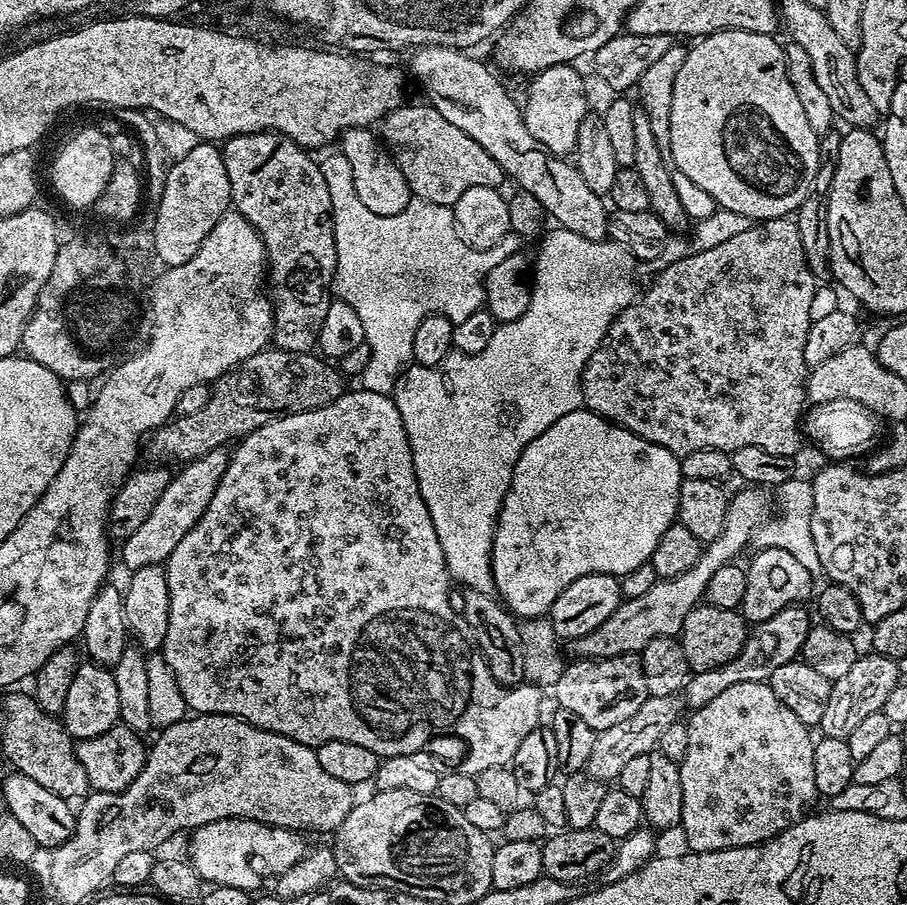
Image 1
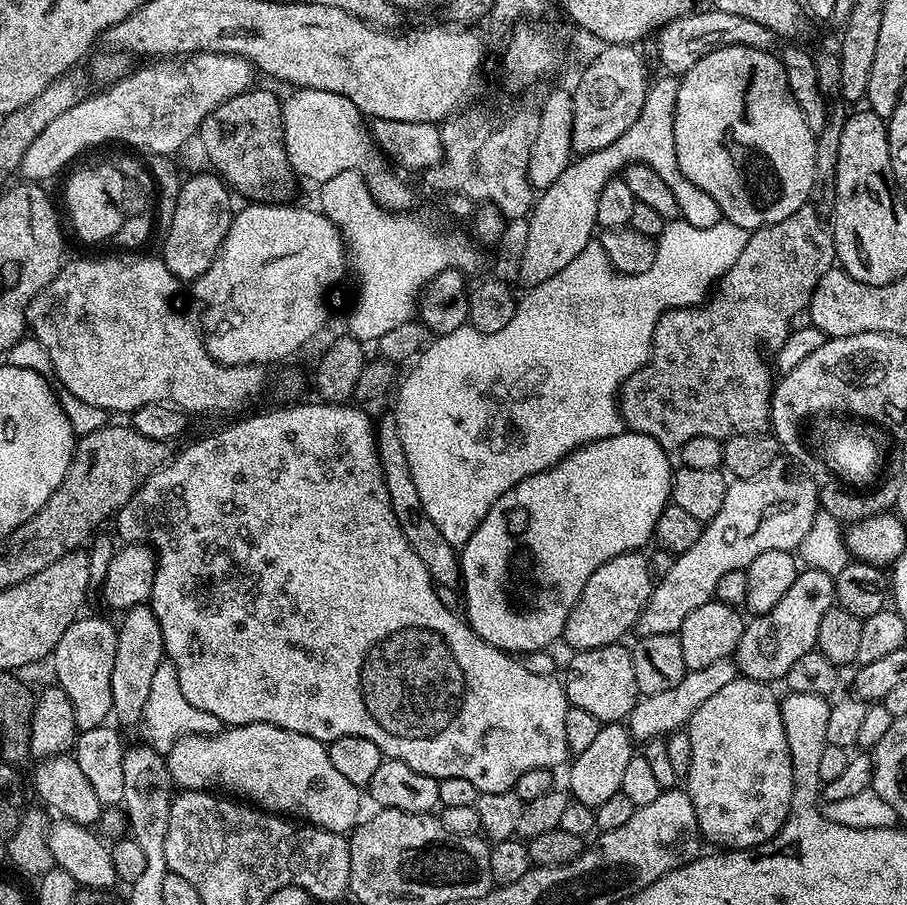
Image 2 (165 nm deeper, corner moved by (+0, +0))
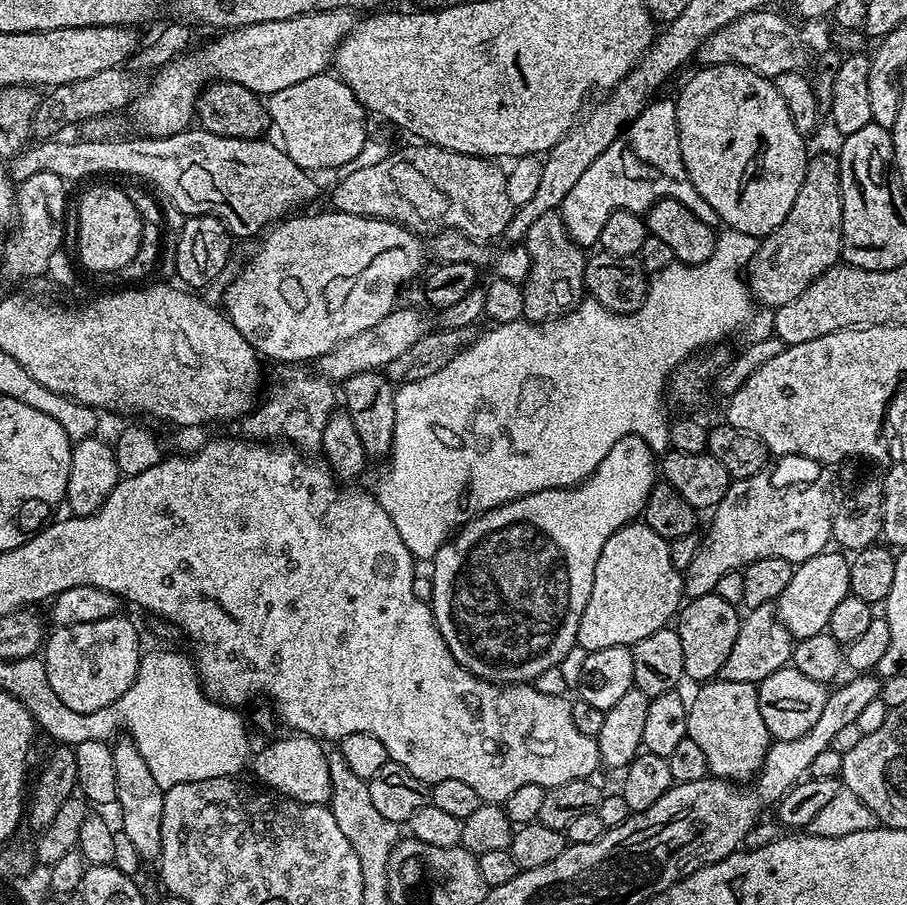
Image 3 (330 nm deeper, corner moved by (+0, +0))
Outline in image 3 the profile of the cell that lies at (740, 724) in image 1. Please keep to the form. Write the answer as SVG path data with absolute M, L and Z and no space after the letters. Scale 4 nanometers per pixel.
M713 678L701 683L696 697L688 704L688 736L698 742L702 754L706 754L708 771L713 777L729 782L748 782L759 772L768 752L770 737L766 722L762 722L762 710L758 710L757 685L750 682L730 682Z

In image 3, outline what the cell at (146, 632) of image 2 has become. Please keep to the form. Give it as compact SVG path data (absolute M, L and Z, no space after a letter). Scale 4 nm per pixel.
M130 743L112 744L114 754L114 782L116 783L115 803L120 804L119 827L130 838L134 850L138 850L141 861L159 861L162 850L162 806L165 789L154 782L154 774L150 774L150 766L142 762L142 754Z

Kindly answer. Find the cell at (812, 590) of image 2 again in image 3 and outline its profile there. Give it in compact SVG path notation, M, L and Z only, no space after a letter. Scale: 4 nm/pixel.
M825 550L814 558L803 560L792 569L792 577L782 590L780 599L774 607L777 617L786 626L786 630L796 640L810 638L810 634L825 631L830 622L830 610L842 602L842 598L850 595L850 566L849 557L843 551Z

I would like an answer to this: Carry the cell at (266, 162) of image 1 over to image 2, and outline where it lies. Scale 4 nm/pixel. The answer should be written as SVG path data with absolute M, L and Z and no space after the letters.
M253 86L222 102L222 106L215 108L200 124L198 136L206 146L208 164L219 173L229 189L248 196L244 198L279 197L276 195L286 191L288 183L294 180L284 145L281 105L280 96Z

